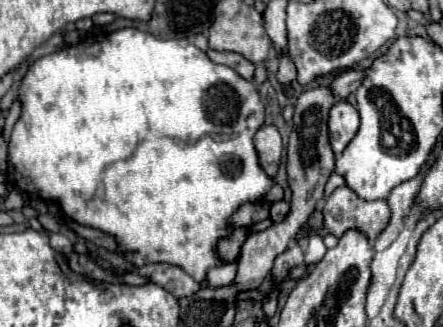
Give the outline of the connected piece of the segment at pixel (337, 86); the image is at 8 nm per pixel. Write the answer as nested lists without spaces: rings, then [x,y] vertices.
[[[348,69],[346,73],[334,77],[328,83],[328,87],[330,87],[330,91],[334,93],[336,99],[346,99],[350,93],[354,93],[360,87],[362,75],[364,75],[364,71],[360,71],[360,69]]]

